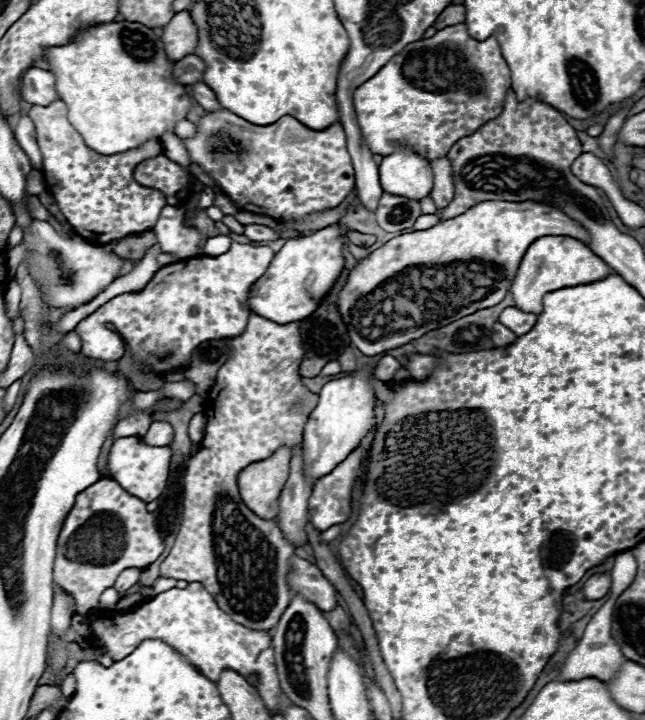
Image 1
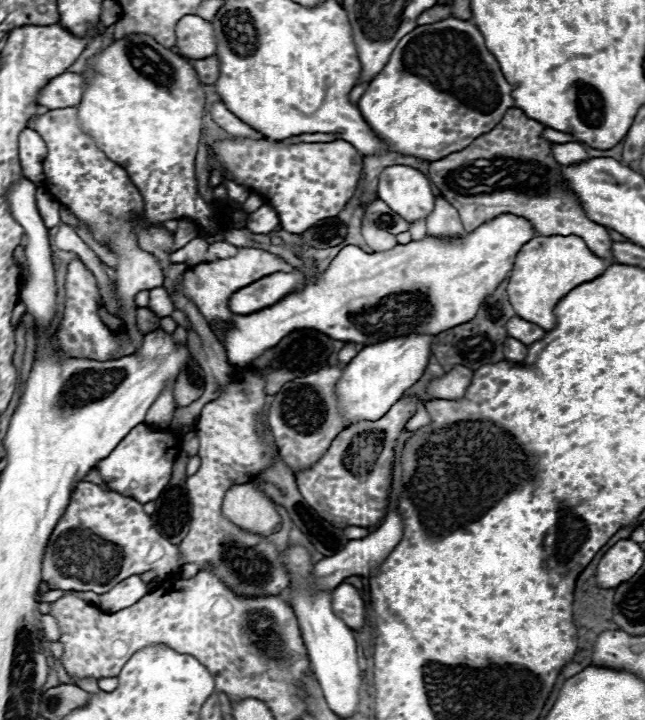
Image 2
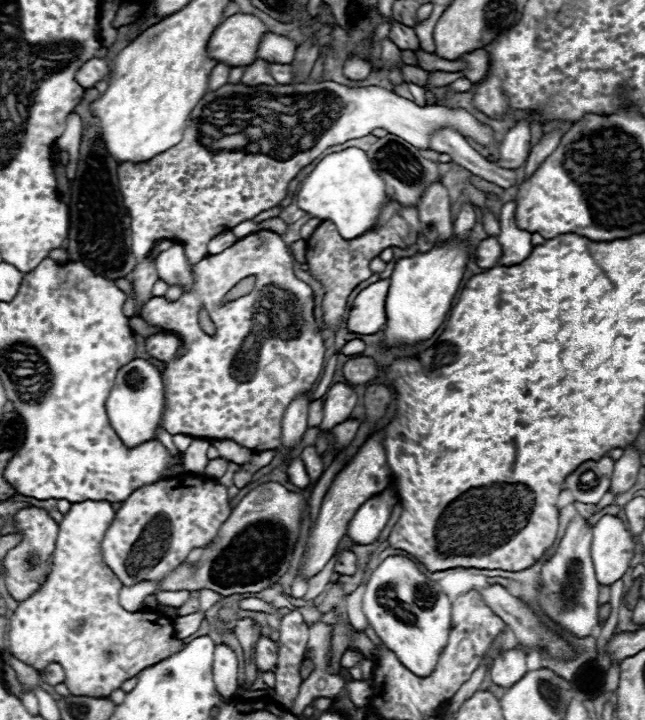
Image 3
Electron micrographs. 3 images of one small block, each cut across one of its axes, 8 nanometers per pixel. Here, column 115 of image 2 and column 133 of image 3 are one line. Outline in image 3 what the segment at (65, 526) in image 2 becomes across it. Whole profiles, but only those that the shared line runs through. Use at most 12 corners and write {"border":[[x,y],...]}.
{"border":[[228,488],[134,490],[100,550],[124,586],[162,582],[228,520]]}

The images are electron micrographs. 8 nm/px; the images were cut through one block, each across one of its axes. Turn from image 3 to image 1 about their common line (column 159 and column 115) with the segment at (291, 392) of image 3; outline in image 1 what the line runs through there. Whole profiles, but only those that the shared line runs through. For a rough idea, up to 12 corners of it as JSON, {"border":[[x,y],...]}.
{"border":[[232,242],[174,262],[78,324],[114,324],[140,366],[184,368],[242,334],[274,258]]}

